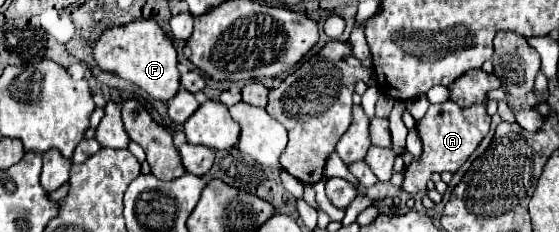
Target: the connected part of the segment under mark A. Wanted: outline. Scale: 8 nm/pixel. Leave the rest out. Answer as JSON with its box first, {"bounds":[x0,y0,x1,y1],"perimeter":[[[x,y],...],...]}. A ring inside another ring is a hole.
{"bounds":[402,101,490,195],"perimeter":[[[446,101],[440,105],[430,105],[428,113],[416,123],[416,129],[422,141],[422,155],[408,167],[404,167],[402,191],[406,191],[408,195],[426,191],[426,183],[430,181],[432,173],[456,173],[490,131],[490,115],[486,113],[486,105],[482,103],[462,109],[454,101]]]}

